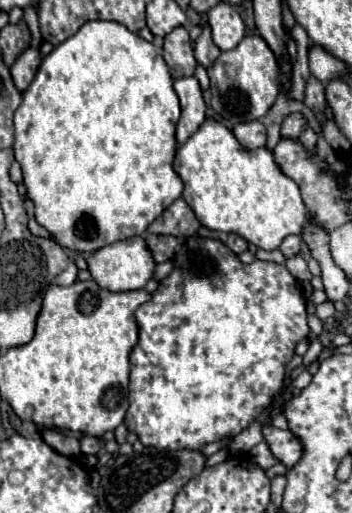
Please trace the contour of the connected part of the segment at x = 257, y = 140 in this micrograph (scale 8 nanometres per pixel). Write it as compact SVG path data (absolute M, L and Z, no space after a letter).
M261 121L239 123L239 125L233 127L233 135L237 137L237 141L239 141L245 149L259 149L259 147L265 147L265 141L267 141L265 125L263 125Z

